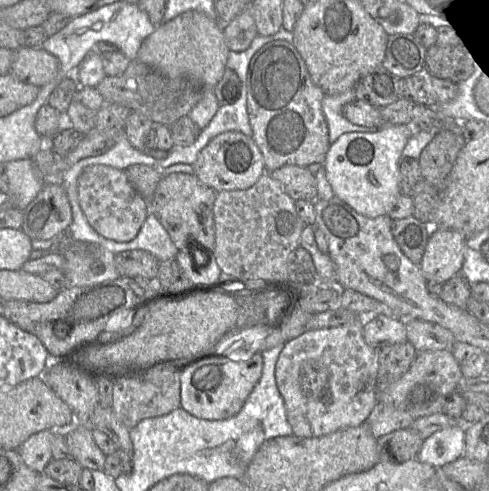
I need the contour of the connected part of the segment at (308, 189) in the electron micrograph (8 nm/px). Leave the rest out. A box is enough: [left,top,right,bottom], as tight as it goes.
[270,165,317,202]

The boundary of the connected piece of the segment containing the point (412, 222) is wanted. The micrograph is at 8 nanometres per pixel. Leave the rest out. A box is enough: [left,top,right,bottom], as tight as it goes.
[392,216,431,266]

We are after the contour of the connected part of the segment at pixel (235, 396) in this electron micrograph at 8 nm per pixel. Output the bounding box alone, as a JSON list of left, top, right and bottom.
[180,350,263,420]

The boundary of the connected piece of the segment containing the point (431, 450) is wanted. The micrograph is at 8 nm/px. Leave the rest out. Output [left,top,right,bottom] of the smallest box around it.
[416,426,465,467]

